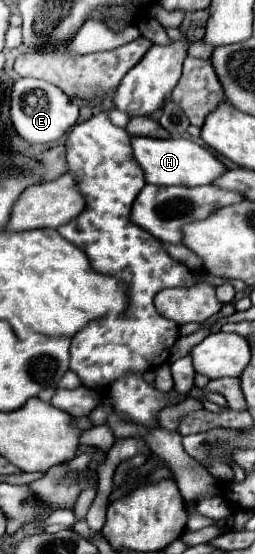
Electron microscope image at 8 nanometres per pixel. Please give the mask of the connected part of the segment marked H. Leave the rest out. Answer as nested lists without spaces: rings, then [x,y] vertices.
[[[131,137],[133,159],[143,169],[145,181],[151,185],[209,185],[217,175],[225,171],[225,165],[213,157],[205,147],[183,139],[183,137],[169,137],[169,139],[153,139],[153,137]]]

